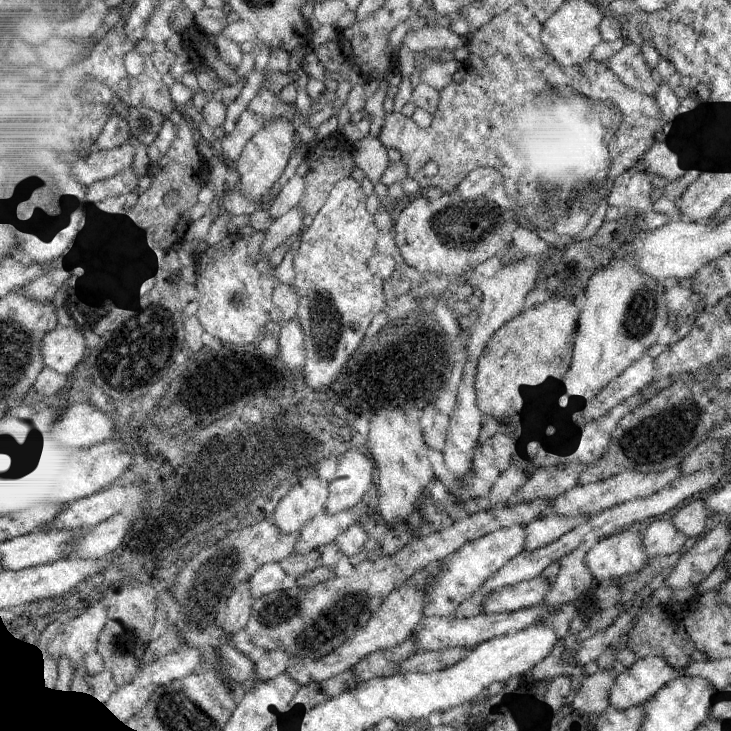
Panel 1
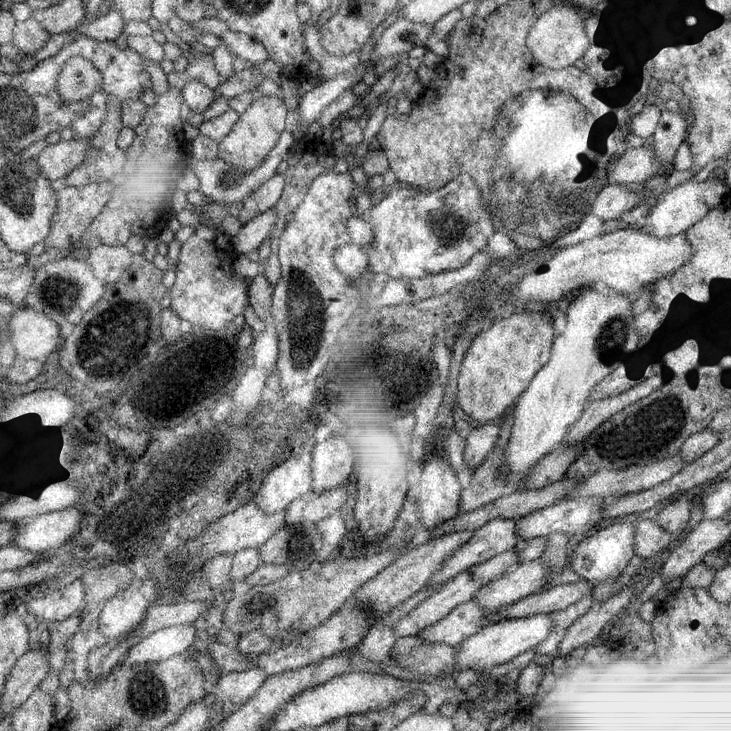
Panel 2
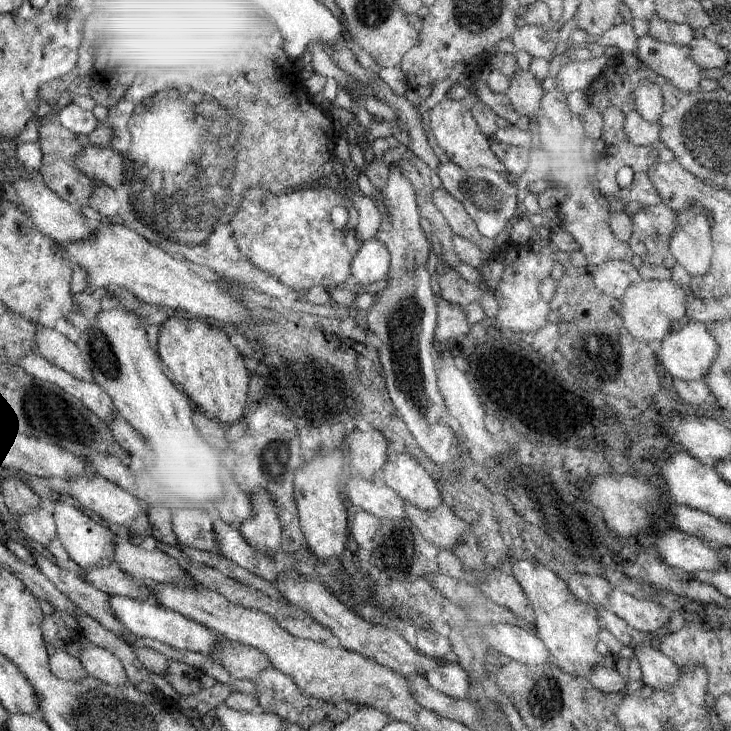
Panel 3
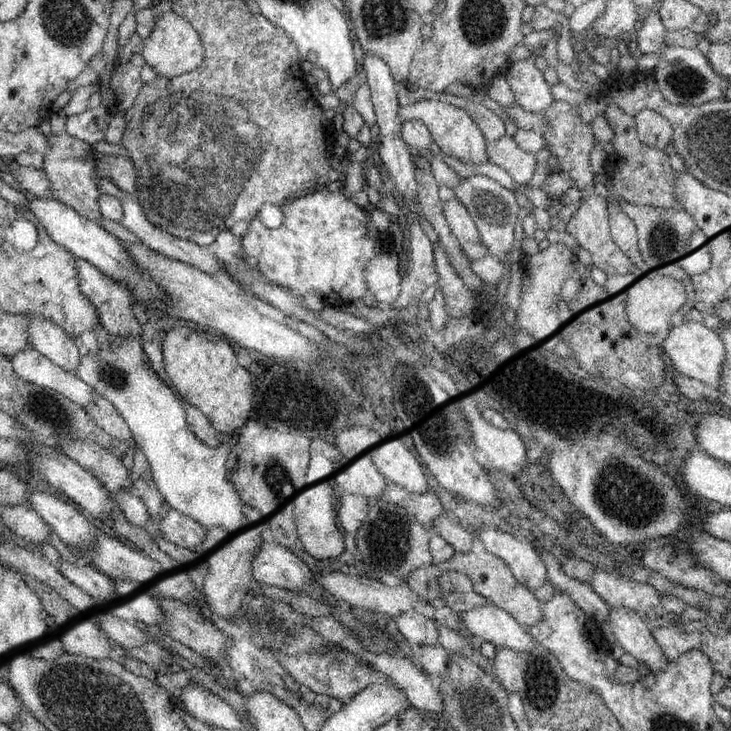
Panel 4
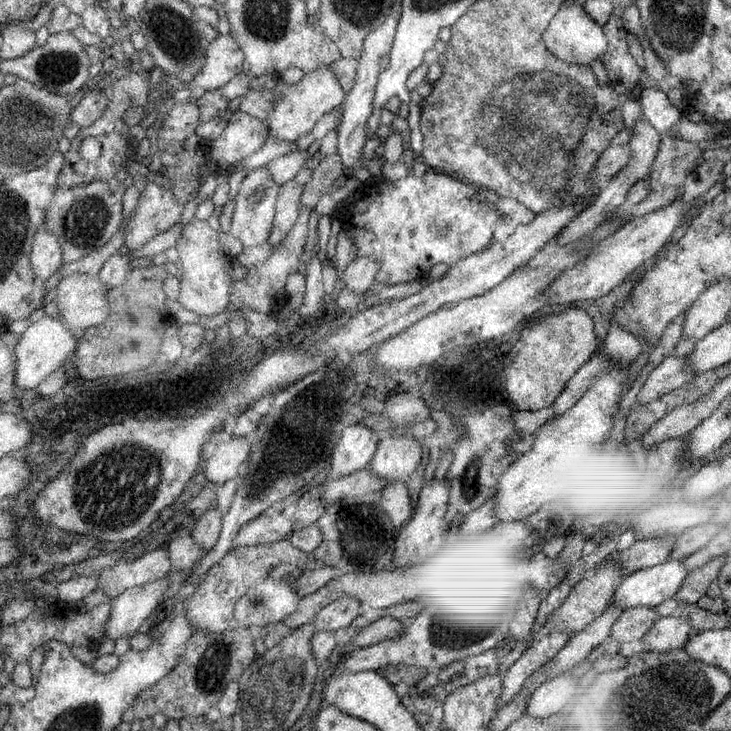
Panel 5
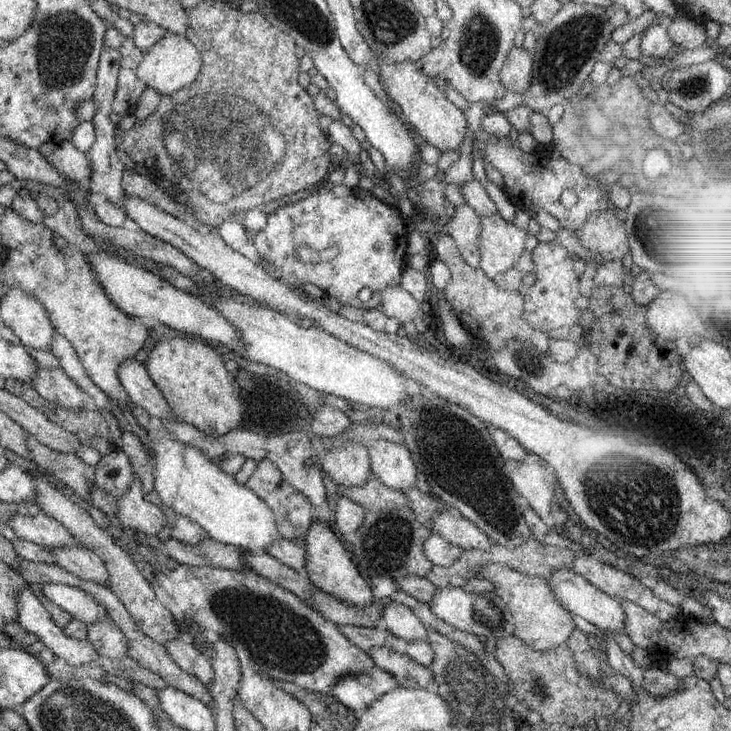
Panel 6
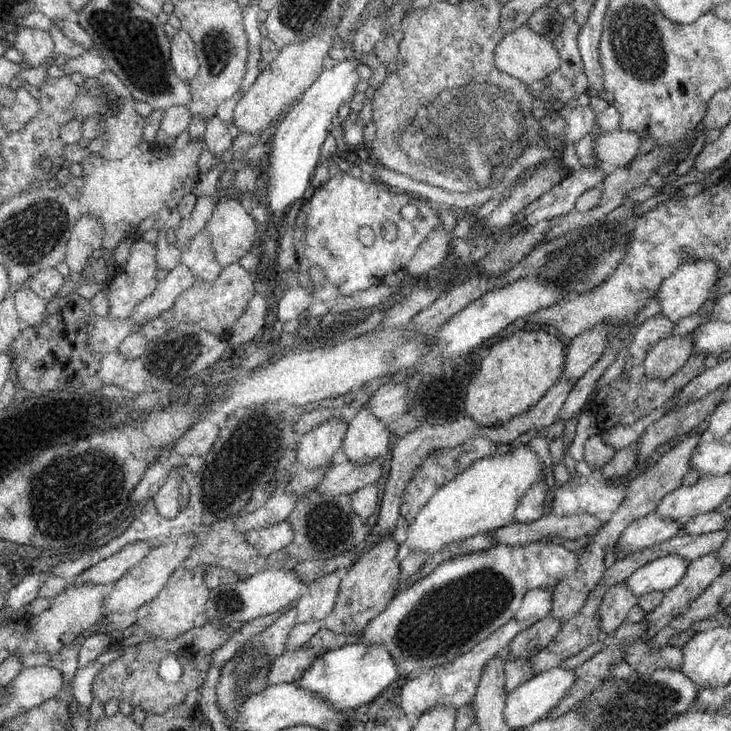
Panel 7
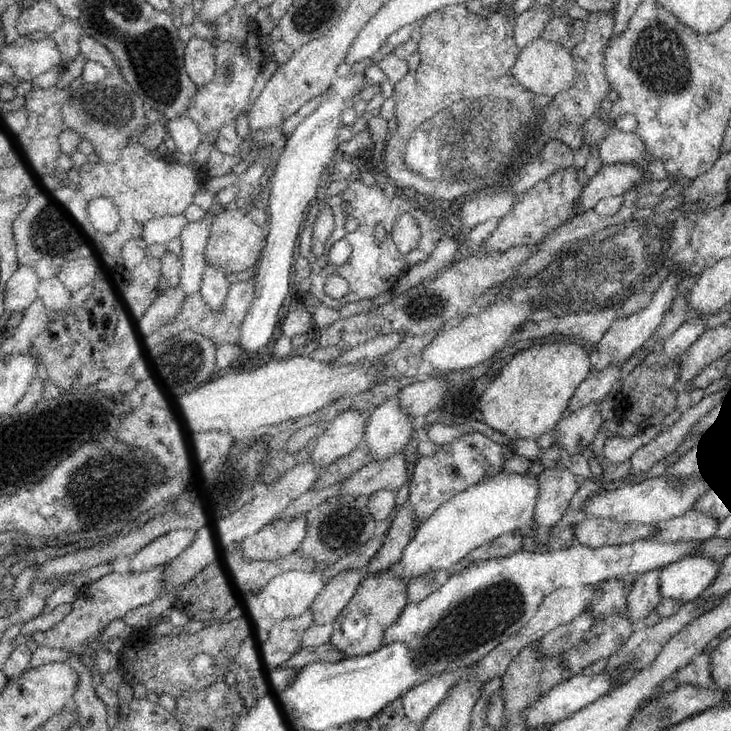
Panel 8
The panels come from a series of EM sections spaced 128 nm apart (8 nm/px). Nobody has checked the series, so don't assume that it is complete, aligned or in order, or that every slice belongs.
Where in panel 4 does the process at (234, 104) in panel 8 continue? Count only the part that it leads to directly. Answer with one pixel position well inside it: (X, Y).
(471, 40)

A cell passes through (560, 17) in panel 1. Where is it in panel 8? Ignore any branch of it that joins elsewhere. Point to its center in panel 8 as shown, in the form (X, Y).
(548, 69)

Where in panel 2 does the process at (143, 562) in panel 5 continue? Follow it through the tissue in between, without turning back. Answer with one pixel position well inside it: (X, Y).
(59, 606)

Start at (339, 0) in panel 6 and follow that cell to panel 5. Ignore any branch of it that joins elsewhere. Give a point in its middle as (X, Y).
(359, 102)

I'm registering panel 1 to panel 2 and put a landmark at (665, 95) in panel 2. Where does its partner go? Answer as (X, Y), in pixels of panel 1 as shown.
(677, 88)

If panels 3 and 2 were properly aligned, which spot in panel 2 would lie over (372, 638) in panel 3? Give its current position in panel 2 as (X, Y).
(326, 633)

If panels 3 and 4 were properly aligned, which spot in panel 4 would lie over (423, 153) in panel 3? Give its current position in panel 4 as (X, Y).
(426, 159)

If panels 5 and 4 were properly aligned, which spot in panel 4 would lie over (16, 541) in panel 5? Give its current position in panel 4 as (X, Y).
(730, 550)

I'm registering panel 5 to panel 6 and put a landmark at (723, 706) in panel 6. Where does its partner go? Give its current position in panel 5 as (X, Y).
(30, 692)

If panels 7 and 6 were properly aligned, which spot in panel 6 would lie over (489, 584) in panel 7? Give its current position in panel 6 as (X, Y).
(222, 597)

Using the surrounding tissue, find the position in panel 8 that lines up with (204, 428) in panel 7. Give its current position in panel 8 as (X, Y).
(206, 440)

